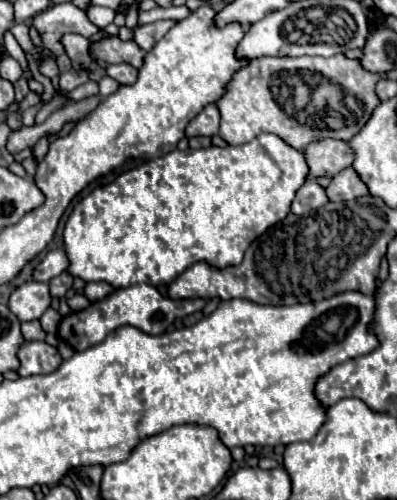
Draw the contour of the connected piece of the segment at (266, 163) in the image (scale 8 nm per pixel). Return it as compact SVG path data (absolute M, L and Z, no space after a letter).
M260 133L256 139L252 139L250 143L244 145L228 145L228 147L206 147L206 149L186 149L186 151L172 151L160 159L152 159L142 163L140 167L122 173L116 181L112 181L106 187L98 187L94 189L88 197L84 197L72 211L72 215L66 221L64 227L64 247L70 259L70 267L68 271L74 277L80 277L84 281L106 281L110 283L114 289L120 287L128 287L128 285L136 285L140 281L144 283L152 283L152 285L168 285L170 281L174 281L180 273L184 273L190 265L198 263L198 261L206 261L214 267L228 267L228 265L238 265L244 257L244 251L250 247L250 243L260 237L270 225L280 223L288 213L290 213L290 205L294 201L296 191L304 185L304 181L308 179L308 163L304 161L304 153L300 149L290 147L284 139L280 139L274 133Z

